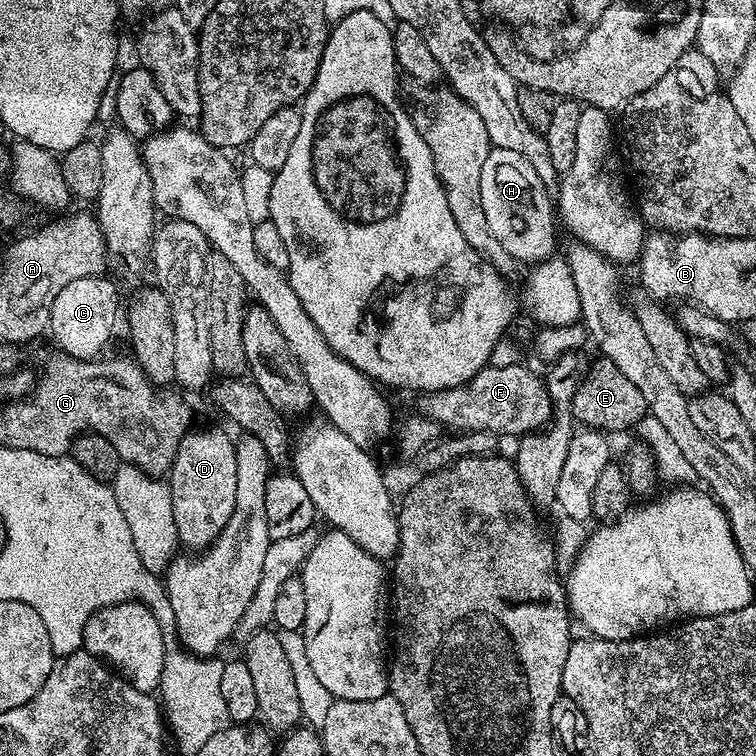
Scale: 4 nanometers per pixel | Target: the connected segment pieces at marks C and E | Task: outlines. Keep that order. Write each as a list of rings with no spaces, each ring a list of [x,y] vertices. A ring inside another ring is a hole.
[[[108,276],[78,278],[58,294],[51,307],[49,333],[61,353],[76,360],[97,359],[112,336],[118,316],[118,290]]]
[[[596,358],[589,363],[588,373],[580,379],[578,390],[574,390],[571,410],[572,419],[577,425],[605,434],[624,432],[648,416],[646,398],[642,398],[638,386],[629,382],[626,374],[622,374],[622,370],[618,370],[618,366],[607,358]]]

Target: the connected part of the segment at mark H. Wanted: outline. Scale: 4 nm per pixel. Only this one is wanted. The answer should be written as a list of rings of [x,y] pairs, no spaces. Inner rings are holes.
[[[493,148],[482,165],[482,210],[486,210],[486,226],[490,226],[490,234],[498,238],[502,250],[513,261],[525,260],[528,266],[535,265],[541,260],[549,259],[556,248],[556,228],[558,229],[558,216],[554,211],[554,200],[546,190],[542,178],[534,171],[534,166],[522,158],[515,150],[502,150]]]

